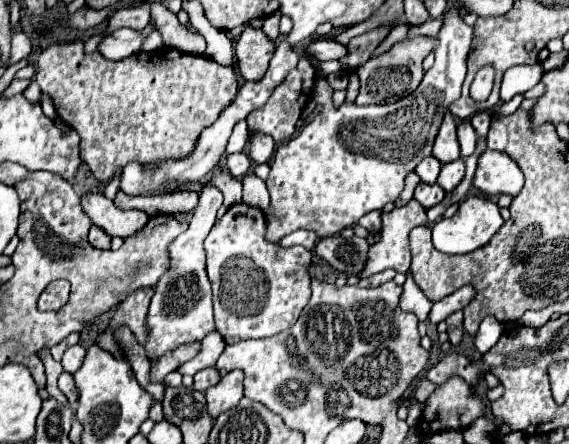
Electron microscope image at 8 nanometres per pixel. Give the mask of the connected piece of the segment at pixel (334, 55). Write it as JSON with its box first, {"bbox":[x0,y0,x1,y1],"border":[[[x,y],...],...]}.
{"bbox":[304,39,346,61],"border":[[[318,39],[312,41],[310,45],[304,47],[304,53],[308,57],[314,57],[318,61],[328,61],[328,59],[340,59],[346,55],[346,47],[332,41],[332,39]]]}

